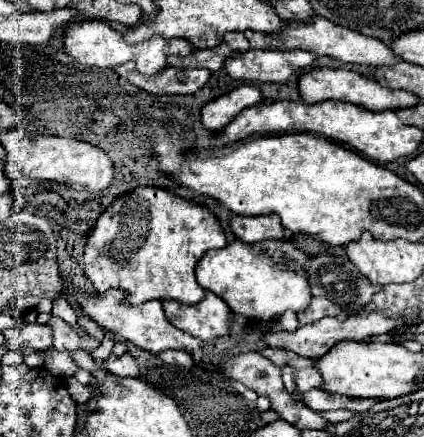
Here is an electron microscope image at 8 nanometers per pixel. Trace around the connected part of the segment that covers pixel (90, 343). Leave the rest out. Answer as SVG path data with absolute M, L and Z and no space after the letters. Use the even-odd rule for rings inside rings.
M50 317L48 327L52 329L54 347L56 347L58 351L76 351L76 349L84 349L84 351L92 353L92 351L94 351L94 347L96 347L96 345L100 345L100 343L96 343L96 339L94 339L94 337L80 337L80 335L76 333L76 329L74 329L72 325L68 325L66 321L62 321L60 317Z

